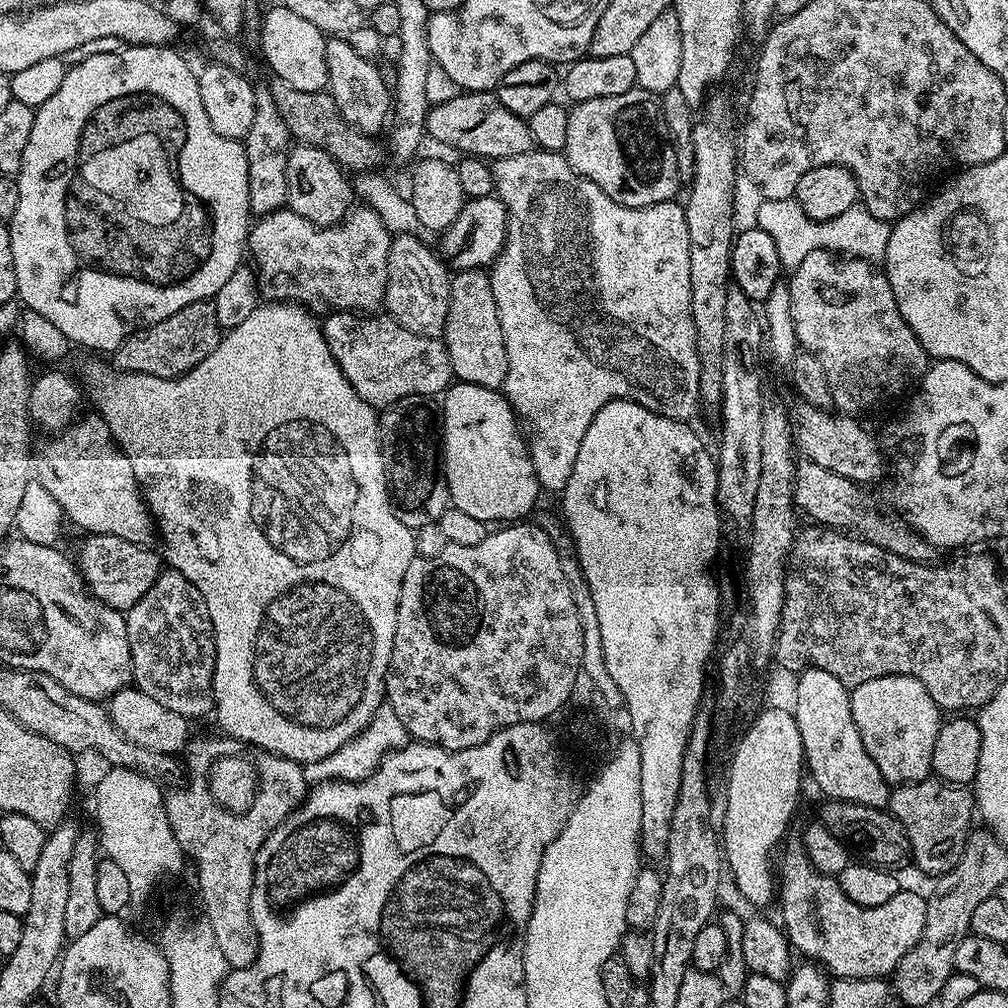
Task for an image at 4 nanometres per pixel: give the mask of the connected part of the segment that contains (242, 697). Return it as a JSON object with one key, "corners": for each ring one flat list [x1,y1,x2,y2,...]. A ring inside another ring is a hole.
{"corners":[[291,302,261,303,254,310,254,314,249,314,239,326,227,329,221,335,216,349,206,358,202,358,202,362,198,362,198,366,194,366,194,370,190,370,181,376,175,376,173,380,154,378,154,374,121,372,119,368,111,363,108,363,109,365,103,364,100,361,103,359,96,358,93,360,96,361,84,368,83,387,86,389,87,395,88,392,92,395,92,400,96,403,97,408,95,408,95,411,100,419,106,422,106,426,110,426,110,434,116,440,116,445,124,451,126,458,130,458,130,466,134,466,134,478,138,478,140,490,144,493,144,501,148,504,148,509,152,511,152,519,156,522,158,536,162,544,164,540,163,559,171,571,181,572,199,590,202,598,208,603,210,622,214,630,218,653,218,666,214,670,214,678,212,679,212,702,214,717,216,716,221,730,224,731,221,733,225,737,240,741,245,746,251,746,253,749,262,752,271,752,274,756,293,760,294,763,301,766,330,758,330,754,334,754,339,748,346,746,358,733,364,731,364,727,374,718,374,714,380,709,381,704,385,703,384,680,388,677,388,667,394,650,394,622,398,622,398,598,402,590,402,578,406,578,406,566,410,566,410,562,416,559,418,555,418,549,416,549,417,533,402,523,390,495,388,476,384,473,384,459,380,449,380,421,377,409,371,408,365,400,358,398,354,386,350,386,346,374,342,374,342,370,334,362,324,337,321,321,307,308]]}

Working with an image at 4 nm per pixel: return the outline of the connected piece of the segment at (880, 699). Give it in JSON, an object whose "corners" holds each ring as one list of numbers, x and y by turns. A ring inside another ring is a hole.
{"corners":[[870,678,870,682,862,682,851,689,850,710,854,714,854,726,858,726,862,746,866,746,866,754,874,758,874,766,878,766,882,778,889,785,916,784,929,779,942,710,918,678]]}

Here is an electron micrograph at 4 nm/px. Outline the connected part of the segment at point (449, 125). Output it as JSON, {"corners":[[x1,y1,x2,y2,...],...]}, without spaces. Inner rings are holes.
{"corners":[[495,91,464,92,445,104,431,105,426,132,438,143,457,148,457,153,479,156,481,160,489,162,514,158,514,154,526,154,534,148,527,119,502,106]]}

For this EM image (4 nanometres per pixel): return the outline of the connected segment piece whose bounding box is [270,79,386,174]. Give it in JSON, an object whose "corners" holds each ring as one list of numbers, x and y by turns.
{"corners":[[273,79,270,87,272,97,278,106,278,114,282,114,282,122,290,130,293,141,309,144,318,150,326,150,340,164,341,168,352,174,368,174,386,160,386,148,383,143,376,141,375,135,360,132,342,118,331,92,307,92,294,90,284,80]]}

